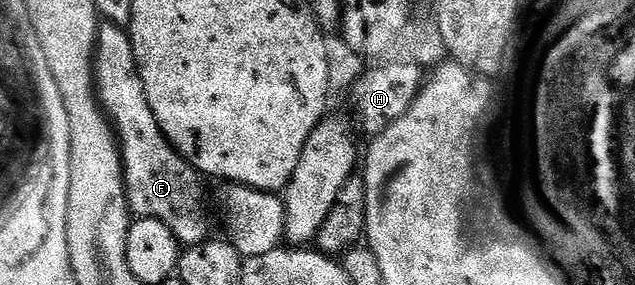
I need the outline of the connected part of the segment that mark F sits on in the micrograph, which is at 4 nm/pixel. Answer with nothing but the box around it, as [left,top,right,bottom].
[95,25,207,245]

